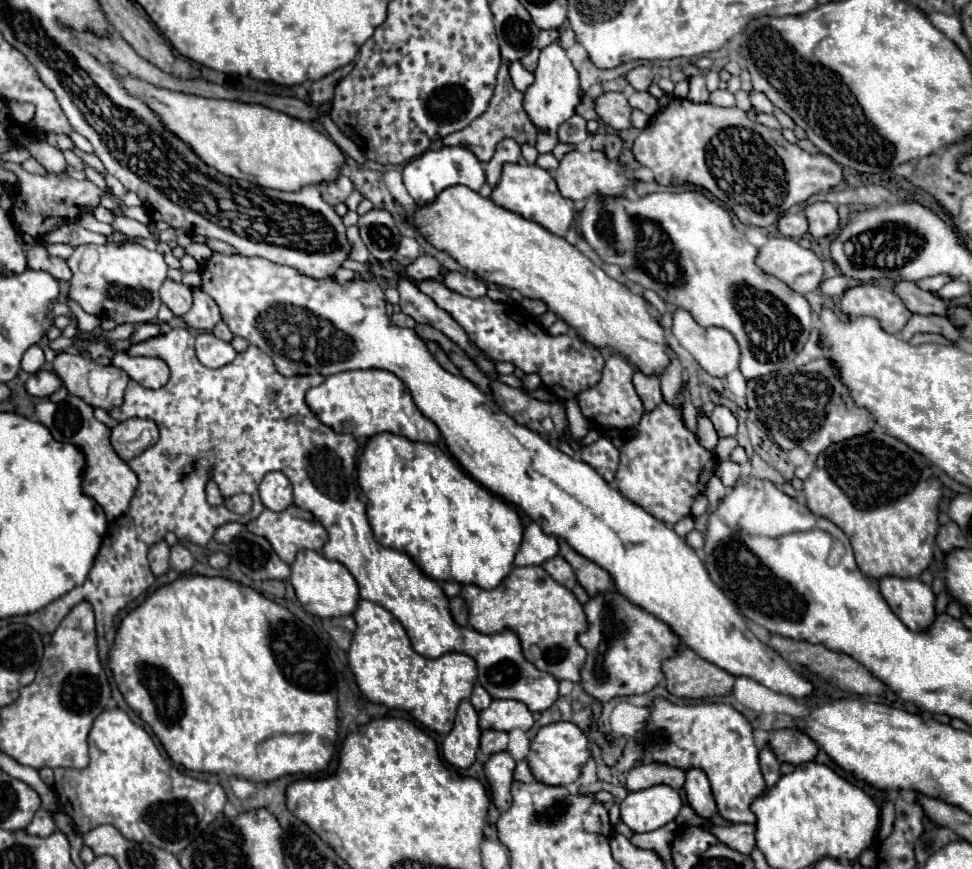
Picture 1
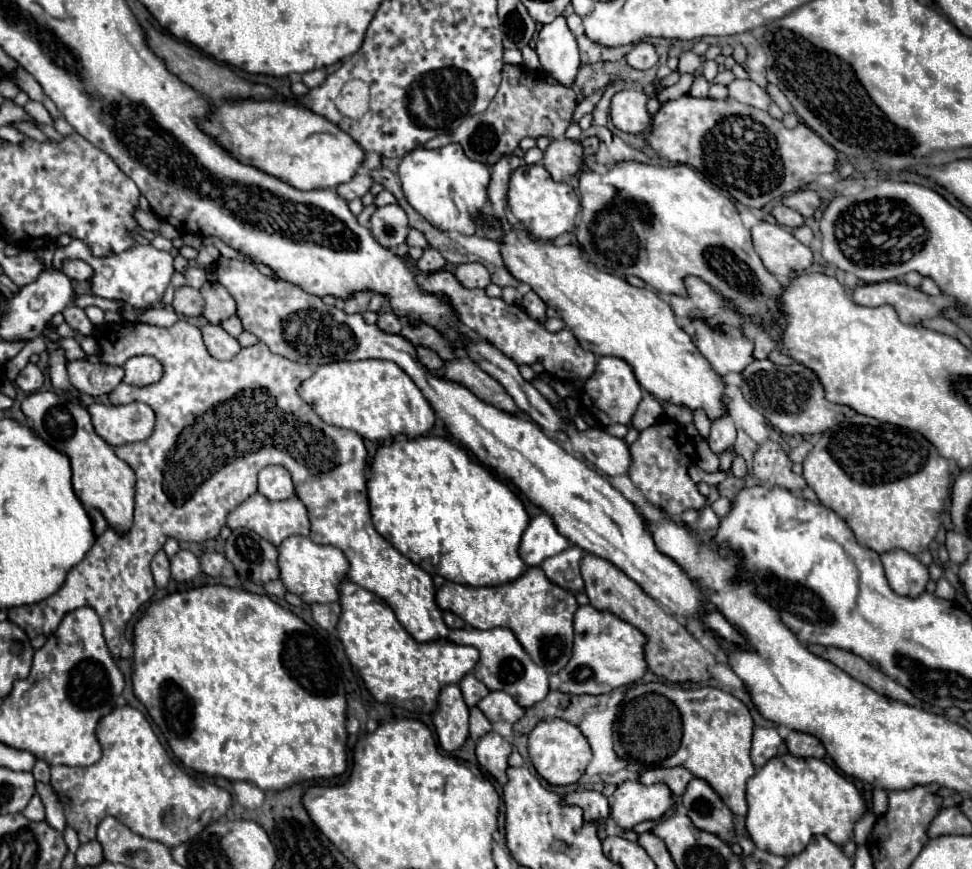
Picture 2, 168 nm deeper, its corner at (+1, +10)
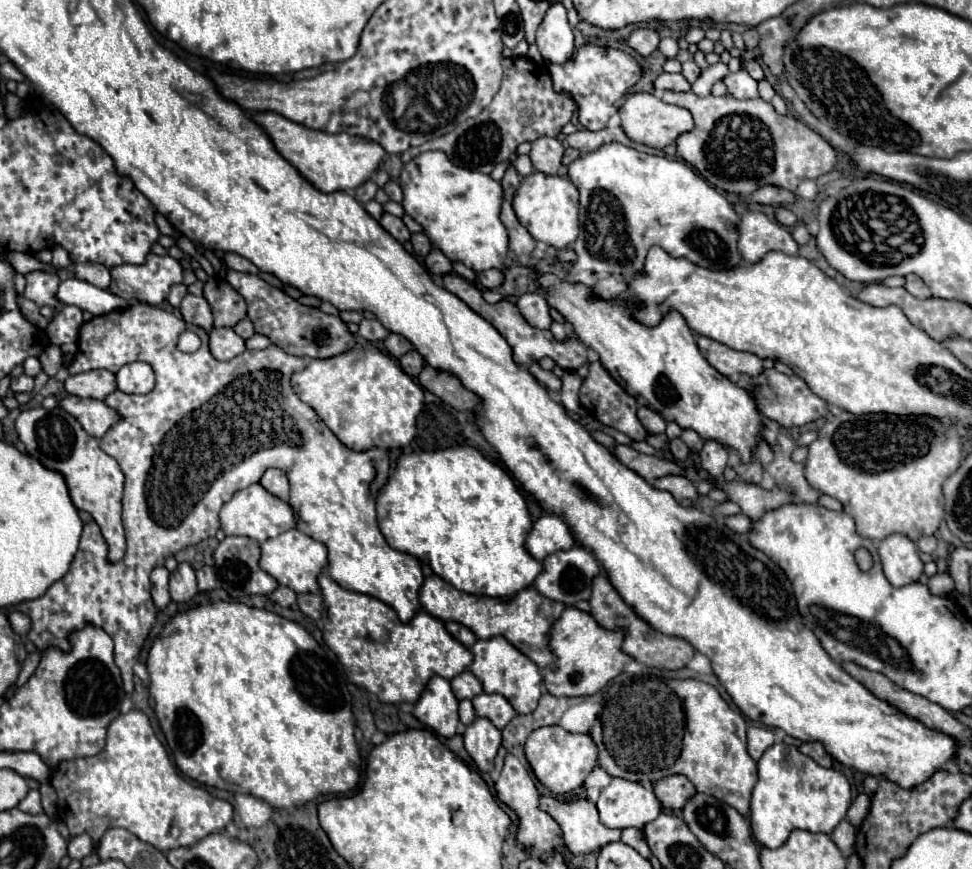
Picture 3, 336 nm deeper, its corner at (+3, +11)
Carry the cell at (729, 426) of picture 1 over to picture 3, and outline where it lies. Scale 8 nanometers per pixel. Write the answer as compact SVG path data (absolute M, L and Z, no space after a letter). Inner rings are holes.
M705 440L703 450L701 450L701 464L703 470L709 472L709 476L713 478L721 478L723 470L727 468L727 458L729 458L729 450L717 442L717 440Z

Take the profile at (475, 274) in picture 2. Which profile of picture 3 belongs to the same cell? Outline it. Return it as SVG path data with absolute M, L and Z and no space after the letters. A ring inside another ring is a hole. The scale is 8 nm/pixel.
M491 268L491 270L483 270L483 272L479 272L477 274L477 280L479 280L479 284L483 284L485 288L497 288L501 282L503 282L503 272L501 270L495 270L495 268Z

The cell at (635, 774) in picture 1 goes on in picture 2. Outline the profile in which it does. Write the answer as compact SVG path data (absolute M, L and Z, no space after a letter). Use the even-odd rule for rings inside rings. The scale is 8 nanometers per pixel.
M673 767L673 769L649 769L645 771L639 781L645 785L665 783L671 789L671 795L683 795L693 775L685 767Z

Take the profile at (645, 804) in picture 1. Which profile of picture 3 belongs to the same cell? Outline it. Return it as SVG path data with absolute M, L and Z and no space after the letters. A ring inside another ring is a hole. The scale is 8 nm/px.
M613 778L611 784L601 790L597 810L605 826L623 830L629 826L643 828L663 812L663 806L653 790L637 782Z

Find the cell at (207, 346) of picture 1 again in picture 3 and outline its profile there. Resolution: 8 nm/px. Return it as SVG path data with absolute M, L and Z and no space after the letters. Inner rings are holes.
M213 328L209 332L209 348L217 360L231 360L245 350L245 340L231 328Z

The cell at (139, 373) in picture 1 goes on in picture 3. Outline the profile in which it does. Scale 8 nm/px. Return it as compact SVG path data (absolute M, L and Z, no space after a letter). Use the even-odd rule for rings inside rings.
M129 362L117 372L117 388L127 394L147 394L155 386L155 372L147 362Z

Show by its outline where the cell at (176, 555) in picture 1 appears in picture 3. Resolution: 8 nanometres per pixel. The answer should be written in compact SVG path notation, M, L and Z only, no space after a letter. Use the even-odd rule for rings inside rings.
M181 562L169 578L169 590L171 598L175 602L187 602L195 596L197 592L197 582L195 582L195 570L189 562Z

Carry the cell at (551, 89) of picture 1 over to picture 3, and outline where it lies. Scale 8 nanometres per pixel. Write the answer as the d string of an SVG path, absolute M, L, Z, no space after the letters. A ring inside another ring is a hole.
M553 4L537 28L537 46L541 56L553 64L565 64L571 60L573 46L573 30L567 22L567 10L563 4Z

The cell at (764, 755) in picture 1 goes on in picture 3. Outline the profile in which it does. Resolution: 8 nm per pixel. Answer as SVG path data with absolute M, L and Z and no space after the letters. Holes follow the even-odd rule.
M751 726L747 730L747 750L749 750L749 756L753 760L759 760L763 756L763 752L775 742L775 736L769 728L763 728L763 726Z

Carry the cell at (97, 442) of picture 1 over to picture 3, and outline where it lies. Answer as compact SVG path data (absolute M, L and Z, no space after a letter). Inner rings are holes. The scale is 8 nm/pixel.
M37 406L37 408L29 408L29 410L23 410L19 416L17 416L17 422L15 422L15 428L17 428L17 434L19 438L23 440L27 452L37 458L41 464L45 464L47 468L51 470L57 470L65 476L65 482L67 482L67 488L69 488L69 494L71 494L71 500L75 504L77 510L87 510L89 514L93 514L95 522L101 526L101 532L109 544L109 560L111 562L119 562L123 556L125 556L125 530L123 530L123 522L121 522L121 496L123 496L123 472L117 464L115 458L111 458L109 454L105 454L101 448L99 448L99 442L97 438L89 436L81 424L69 414L65 412L61 406L53 408L53 410L47 410L43 406Z

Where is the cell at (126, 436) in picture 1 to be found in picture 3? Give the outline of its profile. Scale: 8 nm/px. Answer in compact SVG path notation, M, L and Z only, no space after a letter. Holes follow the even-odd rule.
M65 396L61 398L59 406L63 406L71 416L75 416L79 424L85 428L85 432L95 438L103 438L107 430L113 428L121 420L121 414L117 410L93 398Z

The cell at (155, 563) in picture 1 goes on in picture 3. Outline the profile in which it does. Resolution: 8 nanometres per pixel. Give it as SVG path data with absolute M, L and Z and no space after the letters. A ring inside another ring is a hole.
M155 566L151 572L151 596L157 608L165 608L171 600L169 596L169 570L165 566Z

